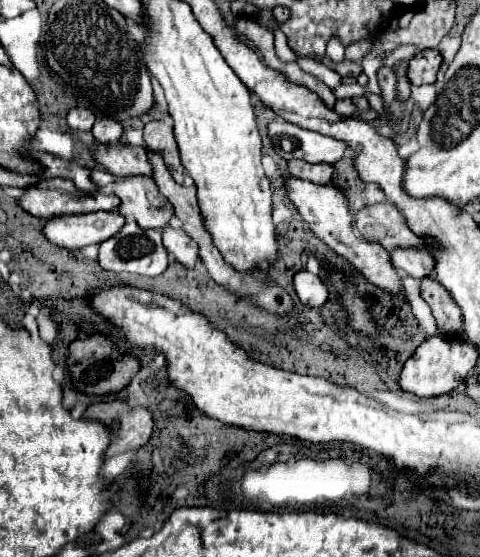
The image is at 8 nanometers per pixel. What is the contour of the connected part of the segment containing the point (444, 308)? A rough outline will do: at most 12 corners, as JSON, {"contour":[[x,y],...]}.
{"contour":[[433,277],[421,279],[429,303],[445,335],[461,333],[461,309]]}

